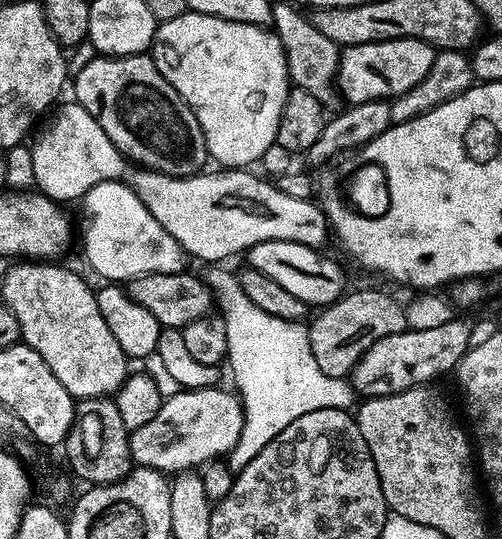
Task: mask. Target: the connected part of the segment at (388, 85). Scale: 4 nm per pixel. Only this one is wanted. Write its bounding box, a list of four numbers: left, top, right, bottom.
[336,40,437,105]

